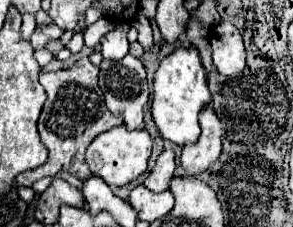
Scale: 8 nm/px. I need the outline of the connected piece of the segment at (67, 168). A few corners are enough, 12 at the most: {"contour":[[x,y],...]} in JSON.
{"contour":[[89,58],[39,74],[37,130],[49,150],[19,186],[69,172],[91,176],[87,146],[123,124]]}

